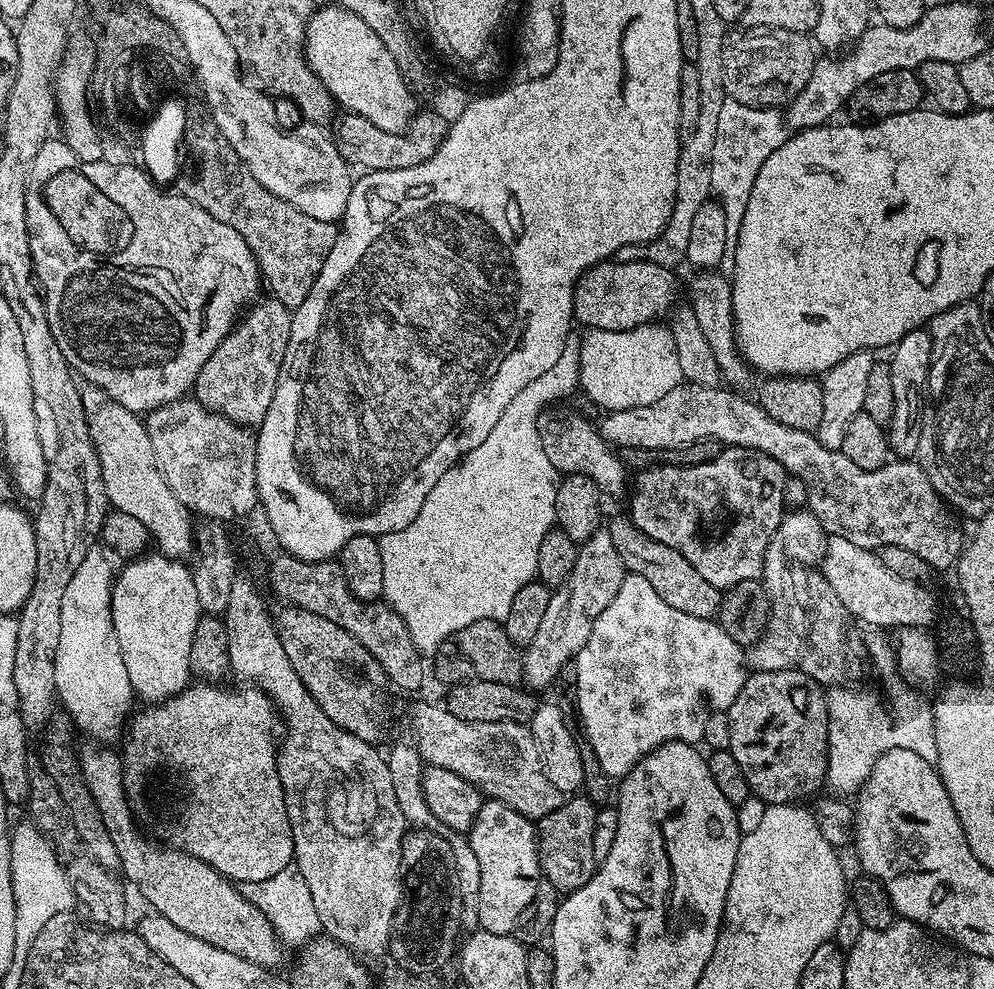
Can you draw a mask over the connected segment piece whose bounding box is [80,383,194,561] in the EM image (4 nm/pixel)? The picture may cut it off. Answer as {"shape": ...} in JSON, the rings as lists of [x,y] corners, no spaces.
{"shape":[[[85,383],[80,389],[84,415],[88,417],[88,437],[92,439],[92,445],[96,451],[96,457],[100,459],[102,482],[105,484],[109,505],[115,511],[122,514],[130,514],[146,526],[149,537],[154,544],[157,544],[159,551],[172,560],[183,561],[184,556],[193,555],[194,552],[194,521],[193,513],[188,511],[188,507],[166,486],[166,478],[158,470],[158,462],[154,462],[154,450],[150,446],[150,438],[145,421],[139,415],[126,406],[114,402],[98,386]]]}

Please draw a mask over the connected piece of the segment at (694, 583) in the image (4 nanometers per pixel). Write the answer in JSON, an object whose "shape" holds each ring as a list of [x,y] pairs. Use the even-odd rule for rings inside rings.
{"shape":[[[620,514],[612,521],[607,521],[606,531],[610,538],[614,538],[614,547],[622,558],[625,569],[631,575],[646,578],[650,586],[654,586],[654,594],[666,602],[666,606],[674,606],[674,610],[682,610],[682,614],[690,614],[694,618],[711,620],[721,611],[722,592],[721,589],[710,586],[682,554],[662,542],[654,542],[646,534],[642,534],[635,528],[627,515]]]}

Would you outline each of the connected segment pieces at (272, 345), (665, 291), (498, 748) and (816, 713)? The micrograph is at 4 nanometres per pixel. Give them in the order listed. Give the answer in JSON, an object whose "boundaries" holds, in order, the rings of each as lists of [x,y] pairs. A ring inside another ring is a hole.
{"boundaries":[[[[267,298],[261,304],[253,303],[239,317],[238,323],[229,332],[228,337],[218,346],[220,352],[214,350],[210,358],[206,358],[206,366],[196,379],[195,399],[199,400],[211,412],[230,418],[236,424],[259,426],[266,418],[266,410],[270,410],[270,402],[274,398],[274,390],[278,386],[278,374],[282,370],[282,362],[286,358],[286,346],[290,342],[290,326],[292,312],[278,299]]],[[[643,258],[619,260],[595,264],[580,276],[572,307],[577,325],[585,324],[588,330],[626,331],[659,321],[677,303],[675,271]]],[[[444,706],[420,708],[416,712],[414,747],[425,765],[466,778],[487,799],[502,802],[533,822],[558,810],[562,803],[562,793],[546,778],[540,751],[527,723],[468,722],[456,718]]],[[[796,666],[783,668],[782,670],[770,670],[769,672],[756,670],[745,679],[738,698],[734,698],[734,702],[726,710],[726,715],[730,726],[730,742],[727,751],[732,753],[734,762],[738,762],[738,766],[742,766],[742,774],[746,774],[748,791],[755,799],[757,796],[758,799],[765,800],[763,803],[768,806],[794,804],[803,801],[803,796],[818,791],[820,784],[822,788],[828,775],[828,697],[825,685],[819,684],[814,678],[810,678]]]]}

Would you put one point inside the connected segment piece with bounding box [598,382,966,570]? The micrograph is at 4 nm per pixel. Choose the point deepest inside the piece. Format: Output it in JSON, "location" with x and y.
{"location":[897,504]}

